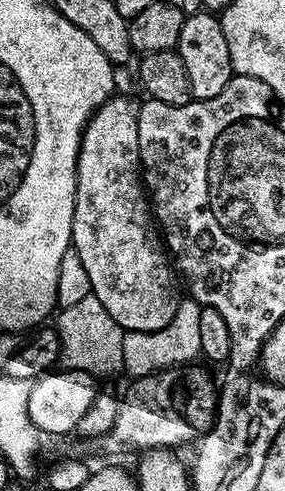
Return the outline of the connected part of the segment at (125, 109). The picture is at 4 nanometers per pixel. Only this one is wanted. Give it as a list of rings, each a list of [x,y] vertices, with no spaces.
[[[113,95],[88,119],[84,127],[80,153],[76,163],[76,201],[72,219],[72,242],[74,256],[84,267],[91,295],[106,306],[106,314],[114,318],[125,333],[132,331],[160,331],[174,318],[182,299],[176,293],[178,276],[173,261],[162,243],[161,233],[150,207],[149,197],[142,179],[140,151],[138,150],[138,114],[140,104],[128,96]]]

